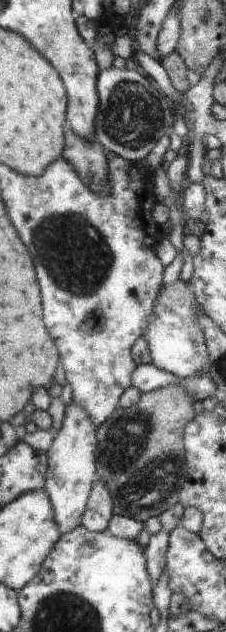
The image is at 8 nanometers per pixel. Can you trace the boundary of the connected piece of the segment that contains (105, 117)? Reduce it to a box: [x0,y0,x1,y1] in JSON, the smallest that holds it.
[93,66,174,164]

